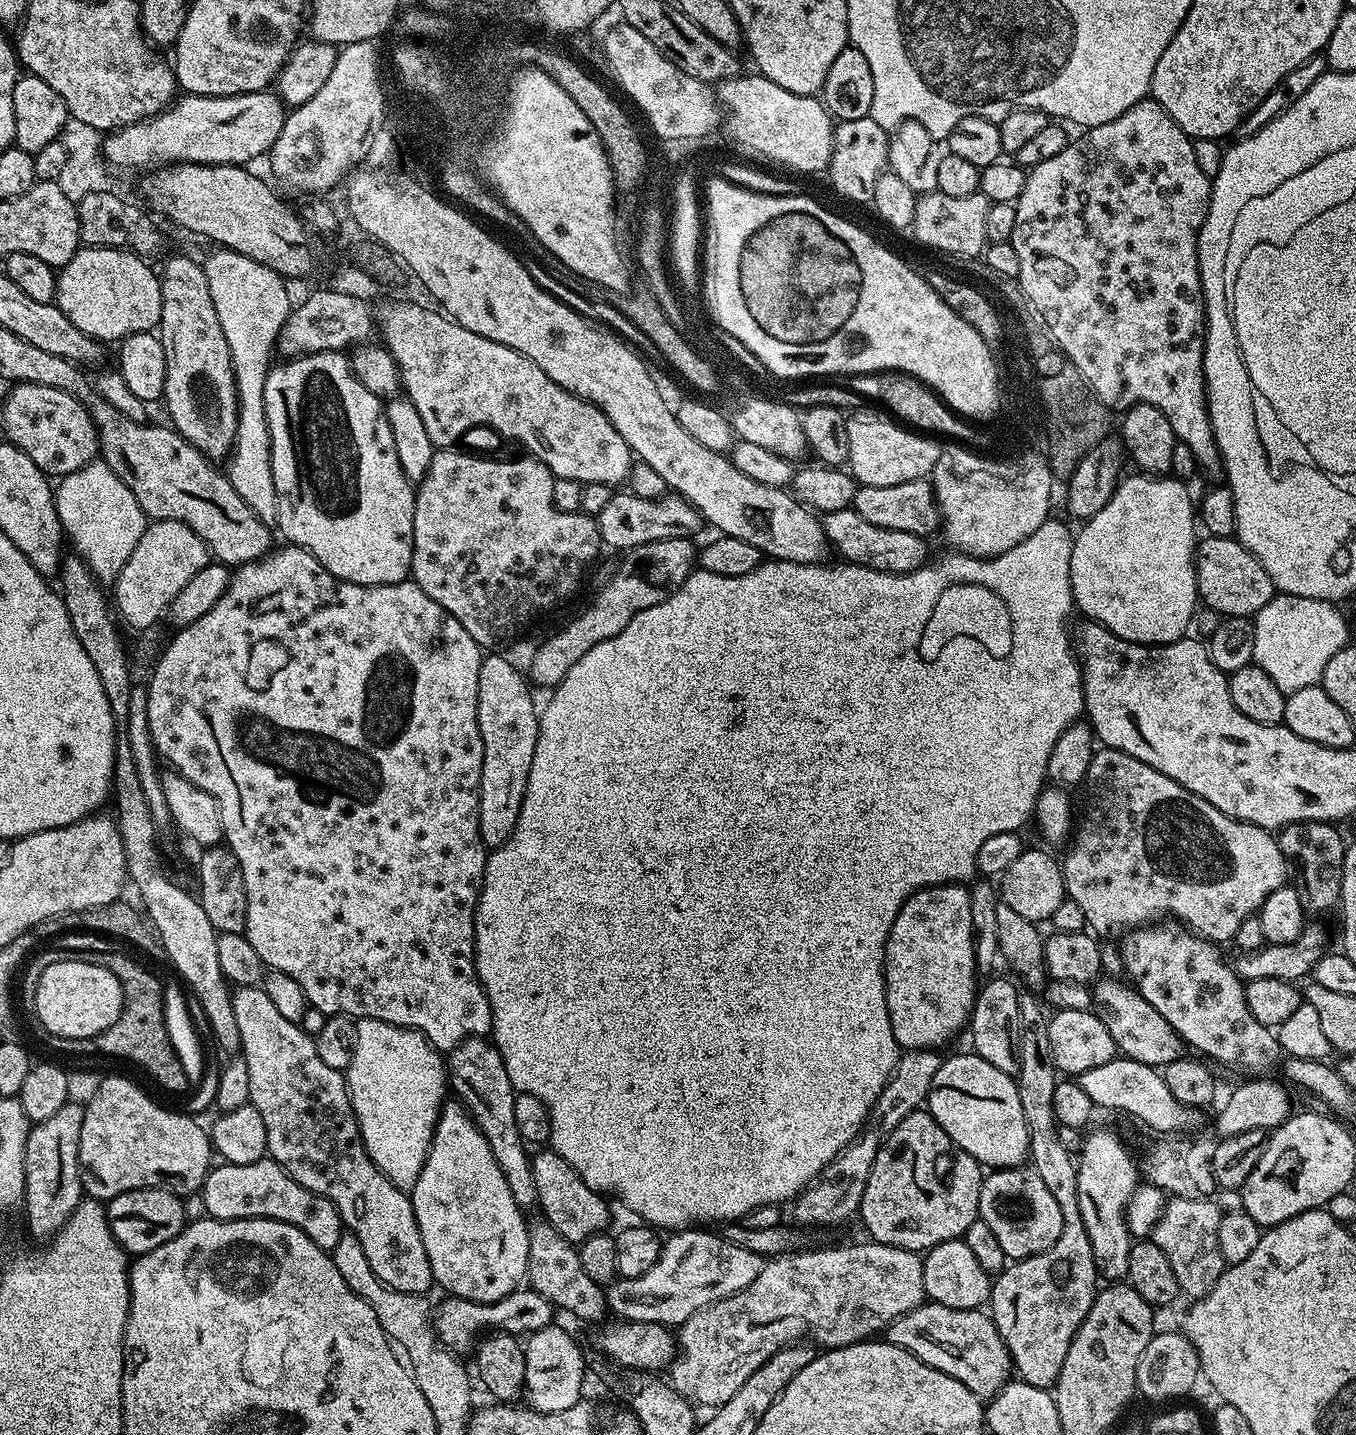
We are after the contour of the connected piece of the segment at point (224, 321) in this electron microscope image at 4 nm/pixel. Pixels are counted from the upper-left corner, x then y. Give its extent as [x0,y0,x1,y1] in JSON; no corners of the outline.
[202,247,294,526]

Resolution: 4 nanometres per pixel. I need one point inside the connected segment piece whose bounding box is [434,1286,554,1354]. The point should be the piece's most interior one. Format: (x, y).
(459, 1324)

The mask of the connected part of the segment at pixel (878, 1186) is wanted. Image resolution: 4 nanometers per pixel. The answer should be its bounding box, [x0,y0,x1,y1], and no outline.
[859,1110,982,1254]

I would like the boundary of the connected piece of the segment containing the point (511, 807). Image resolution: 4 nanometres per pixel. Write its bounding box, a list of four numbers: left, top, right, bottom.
[478,654,538,849]

